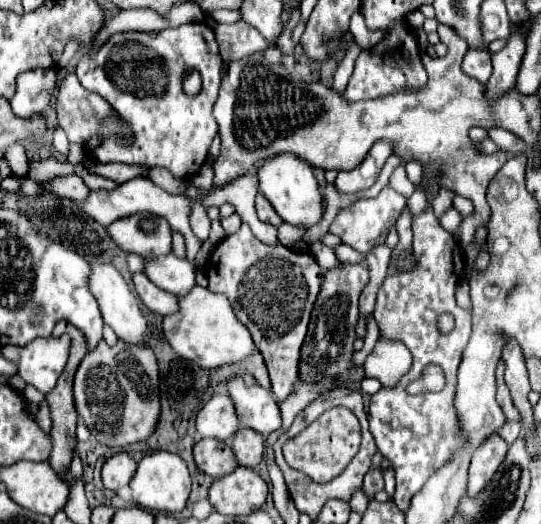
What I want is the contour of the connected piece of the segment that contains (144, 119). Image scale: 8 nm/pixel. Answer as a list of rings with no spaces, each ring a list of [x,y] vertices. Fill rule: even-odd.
[[[183,24],[177,28],[167,28],[161,32],[121,32],[115,34],[107,44],[103,44],[97,54],[85,54],[75,70],[79,82],[89,90],[97,92],[101,98],[109,102],[113,108],[113,116],[101,124],[101,134],[93,134],[85,142],[87,156],[97,162],[123,162],[123,164],[143,164],[143,166],[161,166],[167,168],[175,178],[189,178],[199,172],[199,168],[207,162],[211,142],[217,134],[217,122],[213,120],[213,104],[219,94],[223,60],[217,50],[215,34],[207,24]],[[183,70],[185,74],[197,70],[201,74],[201,92],[195,96],[187,96],[183,92]],[[121,124],[129,126],[129,132],[121,128]],[[127,136],[131,136],[131,146],[127,148]]]

